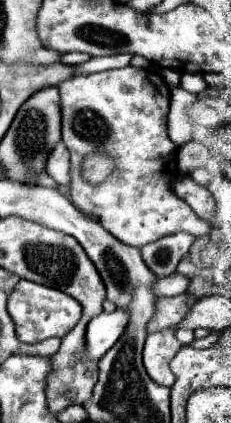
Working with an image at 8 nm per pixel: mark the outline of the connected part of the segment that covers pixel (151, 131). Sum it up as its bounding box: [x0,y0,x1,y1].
[58,66,210,248]

